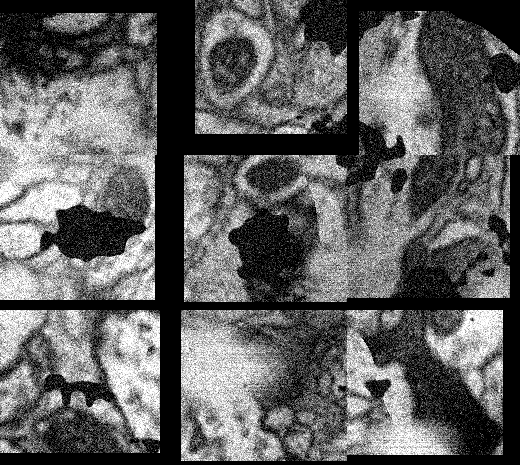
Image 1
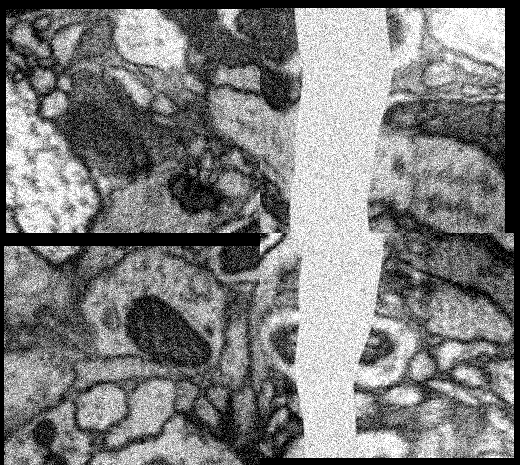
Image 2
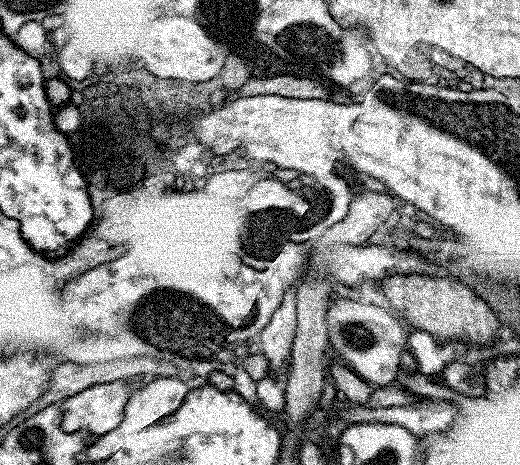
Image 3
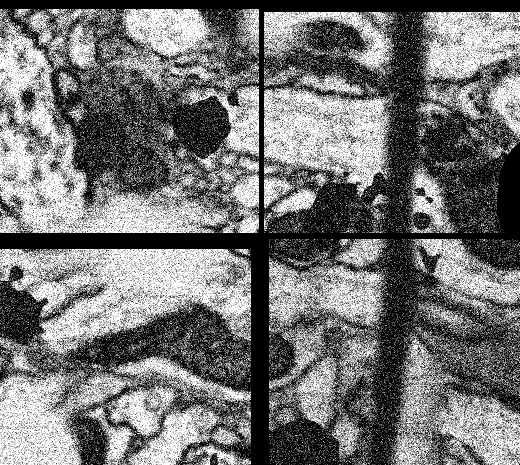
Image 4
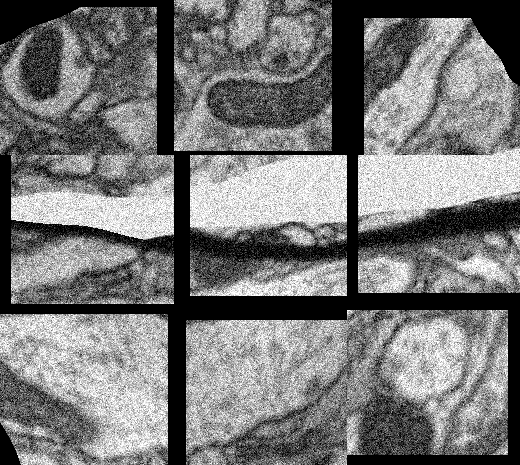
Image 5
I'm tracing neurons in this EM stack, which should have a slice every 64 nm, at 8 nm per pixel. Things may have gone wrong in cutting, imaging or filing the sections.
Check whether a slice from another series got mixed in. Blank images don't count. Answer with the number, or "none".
none

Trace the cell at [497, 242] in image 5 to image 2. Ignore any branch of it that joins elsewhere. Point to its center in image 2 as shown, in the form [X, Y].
[42, 79]

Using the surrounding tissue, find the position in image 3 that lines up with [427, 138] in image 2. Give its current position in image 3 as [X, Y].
[421, 131]

